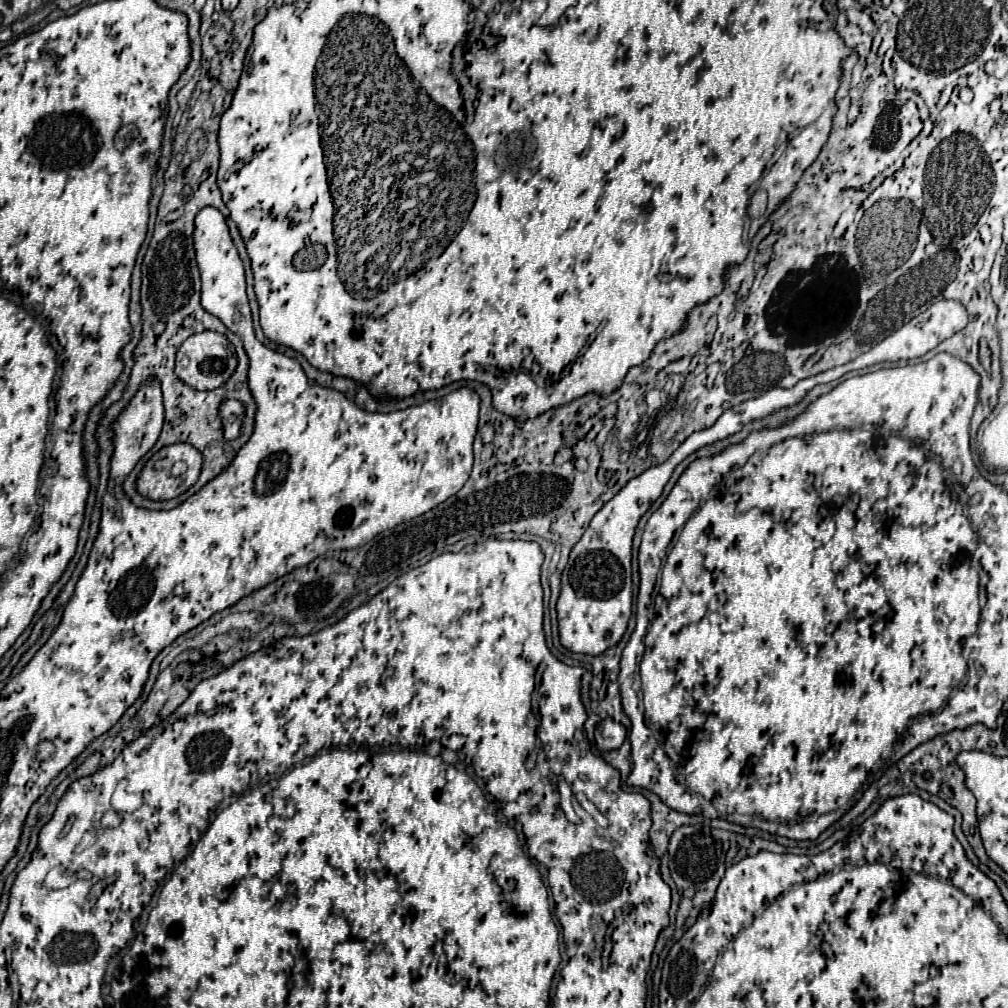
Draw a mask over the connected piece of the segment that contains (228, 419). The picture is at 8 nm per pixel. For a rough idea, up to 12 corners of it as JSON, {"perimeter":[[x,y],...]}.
{"perimeter":[[225,400],[221,418],[227,440],[239,438],[245,404]]}

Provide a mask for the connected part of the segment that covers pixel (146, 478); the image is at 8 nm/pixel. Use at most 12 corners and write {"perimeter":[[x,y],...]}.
{"perimeter":[[191,444],[161,448],[137,490],[151,500],[187,492],[203,468]]}

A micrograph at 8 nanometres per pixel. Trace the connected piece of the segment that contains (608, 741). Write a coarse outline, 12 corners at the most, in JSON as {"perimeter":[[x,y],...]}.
{"perimeter":[[613,718],[599,722],[595,740],[599,750],[623,744],[627,728]]}

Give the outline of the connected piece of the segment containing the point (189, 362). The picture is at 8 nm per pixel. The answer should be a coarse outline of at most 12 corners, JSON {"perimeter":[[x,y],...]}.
{"perimeter":[[219,332],[189,336],[177,376],[195,390],[223,386],[237,368]]}

